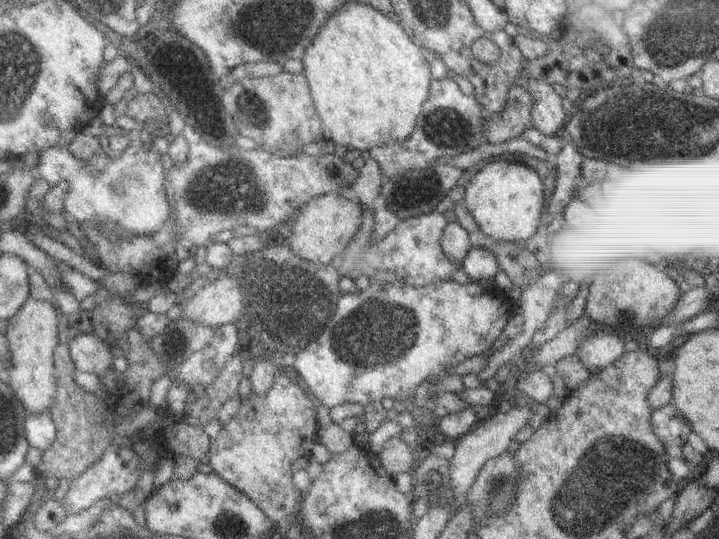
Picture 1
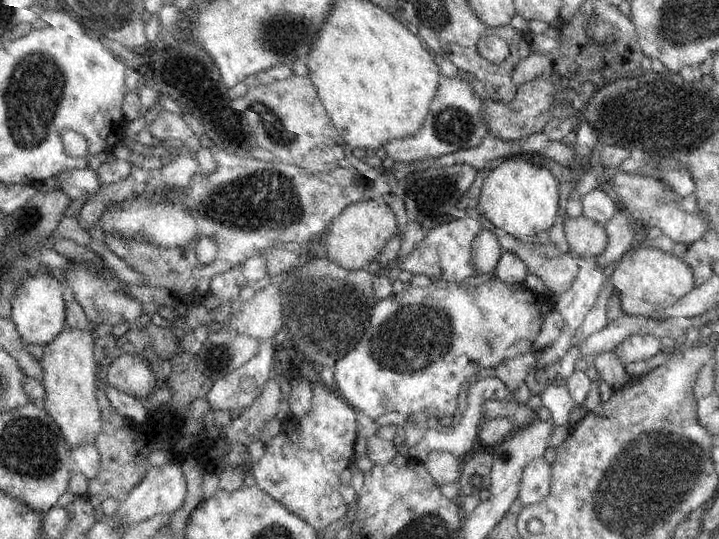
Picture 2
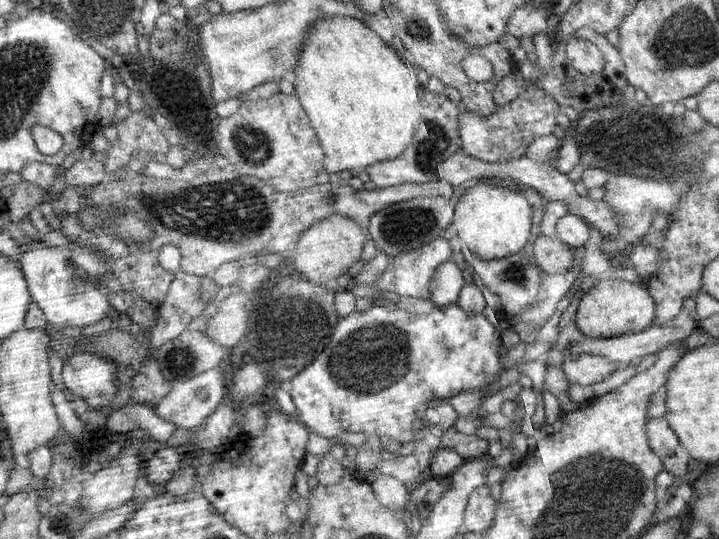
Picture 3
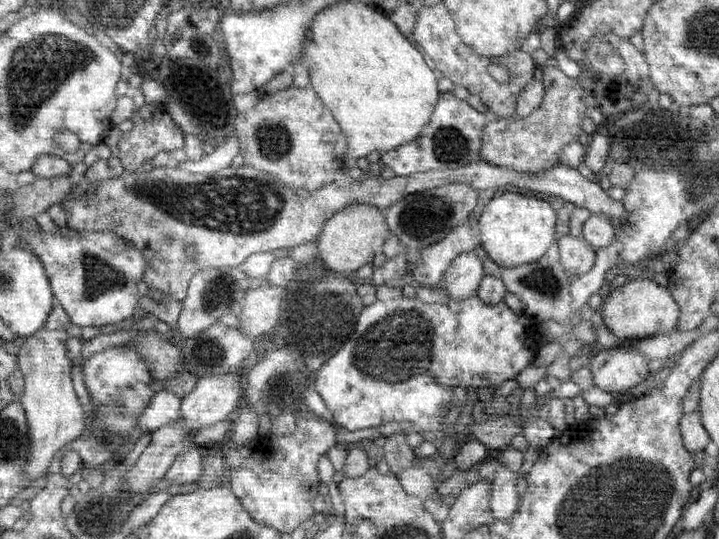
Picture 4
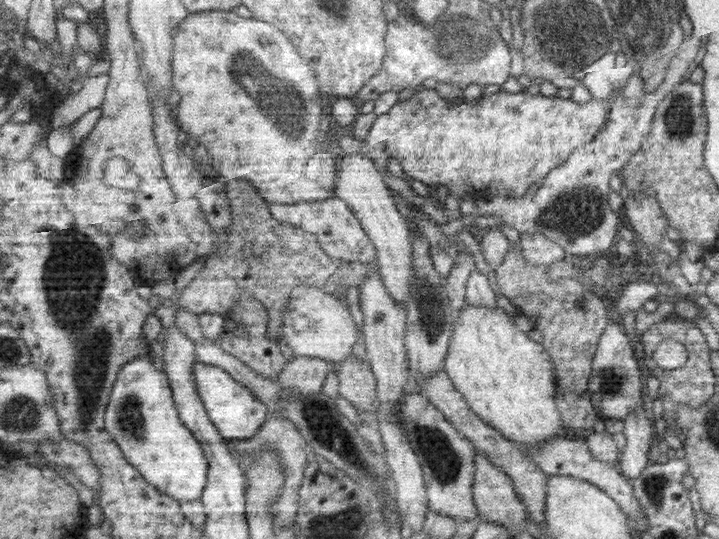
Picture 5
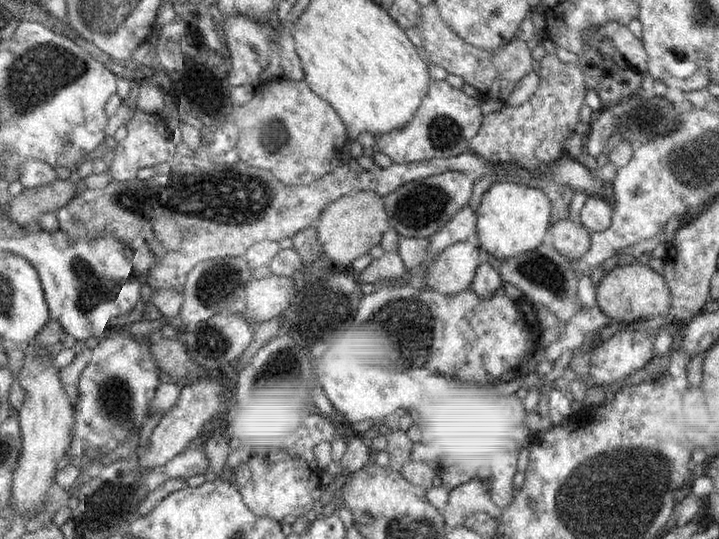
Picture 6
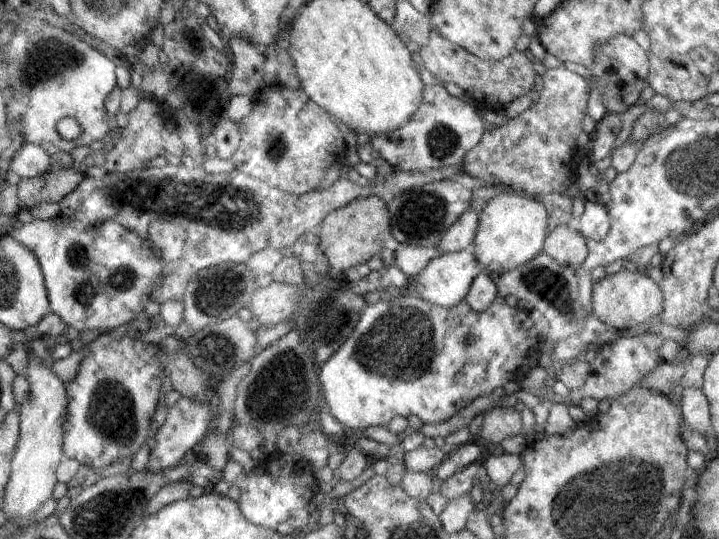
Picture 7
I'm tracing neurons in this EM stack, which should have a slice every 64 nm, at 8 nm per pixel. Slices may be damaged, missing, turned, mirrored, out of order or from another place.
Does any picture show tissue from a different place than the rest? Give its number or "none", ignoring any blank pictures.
5

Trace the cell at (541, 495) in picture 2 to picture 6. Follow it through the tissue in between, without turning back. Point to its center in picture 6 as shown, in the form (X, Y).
(503, 464)

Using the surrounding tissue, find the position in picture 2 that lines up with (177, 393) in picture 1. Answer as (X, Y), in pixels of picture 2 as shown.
(216, 410)

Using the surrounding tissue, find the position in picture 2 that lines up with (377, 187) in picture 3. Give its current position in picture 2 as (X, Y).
(395, 159)

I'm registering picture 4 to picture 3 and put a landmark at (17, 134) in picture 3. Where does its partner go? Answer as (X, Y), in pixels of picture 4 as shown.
(34, 133)

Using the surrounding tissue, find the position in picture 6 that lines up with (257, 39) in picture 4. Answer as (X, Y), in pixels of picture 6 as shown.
(250, 30)

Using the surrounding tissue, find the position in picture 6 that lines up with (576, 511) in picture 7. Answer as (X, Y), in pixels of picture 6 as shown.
(577, 502)

